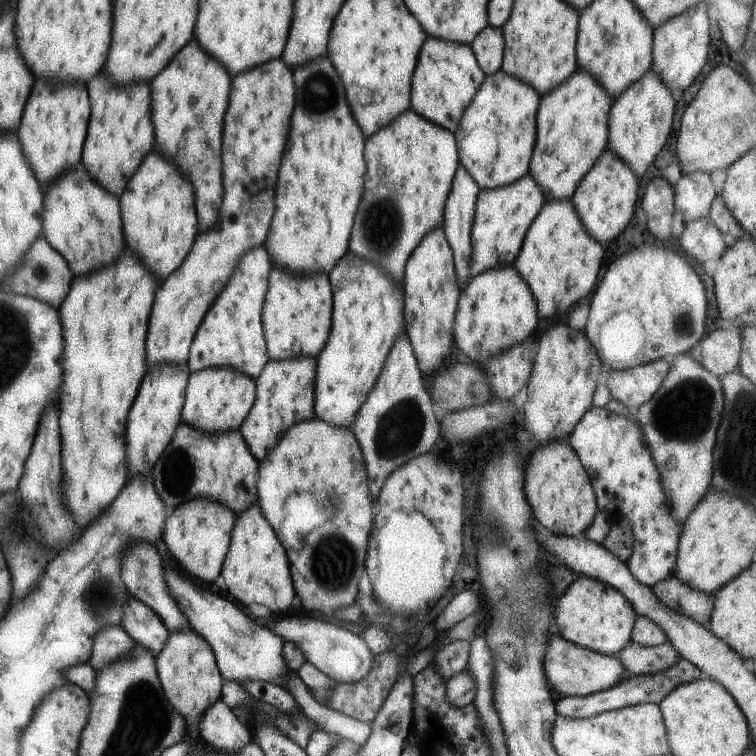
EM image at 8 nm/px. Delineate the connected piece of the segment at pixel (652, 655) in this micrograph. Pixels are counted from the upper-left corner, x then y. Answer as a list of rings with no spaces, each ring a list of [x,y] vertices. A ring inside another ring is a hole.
[[[630,641],[616,656],[628,675],[654,675],[682,658],[670,642],[647,647]]]

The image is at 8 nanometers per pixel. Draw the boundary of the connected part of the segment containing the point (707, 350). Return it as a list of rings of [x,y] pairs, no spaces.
[[[726,325],[706,334],[703,339],[691,347],[690,356],[704,364],[714,376],[724,376],[737,369],[742,340],[738,326]]]

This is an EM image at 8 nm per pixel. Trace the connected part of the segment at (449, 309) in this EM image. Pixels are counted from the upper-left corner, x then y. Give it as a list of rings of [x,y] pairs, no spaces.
[[[443,226],[430,230],[416,245],[404,269],[404,320],[406,333],[425,382],[446,364],[454,344],[454,323],[461,293],[456,278],[453,250]]]

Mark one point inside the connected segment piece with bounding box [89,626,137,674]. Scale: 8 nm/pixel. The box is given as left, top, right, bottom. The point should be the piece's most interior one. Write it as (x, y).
(111, 643)

